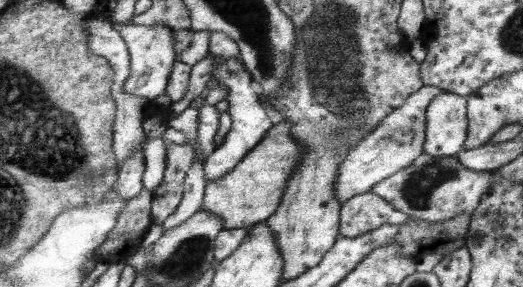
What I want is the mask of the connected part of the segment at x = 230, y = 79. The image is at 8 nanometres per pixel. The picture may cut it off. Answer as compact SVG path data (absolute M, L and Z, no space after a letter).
M221 57L221 60L223 60L223 63L215 70L215 79L211 82L208 91L214 91L216 84L230 89L230 97L227 100L230 101L231 108L229 110L234 124L226 142L217 148L213 156L208 158L206 171L208 171L207 179L209 181L221 180L227 174L232 173L242 163L242 159L246 158L246 155L250 154L250 151L260 144L262 138L273 127L272 120L268 118L266 110L261 104L259 91L255 86L252 75L245 69L241 57Z

